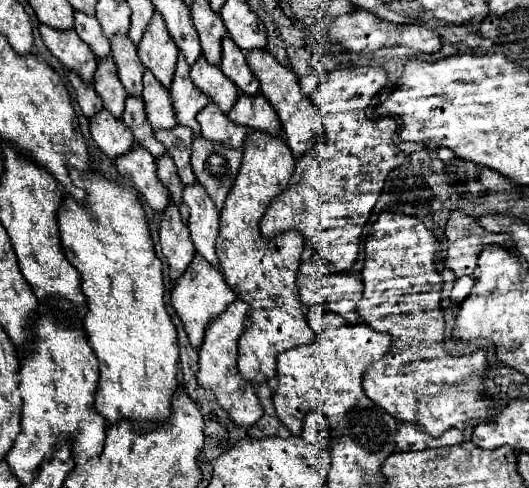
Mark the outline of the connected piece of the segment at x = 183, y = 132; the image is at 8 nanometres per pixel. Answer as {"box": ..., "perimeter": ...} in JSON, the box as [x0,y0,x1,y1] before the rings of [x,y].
{"box":[154,126,194,184],"perimeter":[[[176,126],[172,130],[160,130],[154,132],[156,140],[160,140],[166,148],[166,154],[174,160],[178,176],[182,180],[182,184],[194,184],[194,172],[190,168],[190,152],[192,152],[192,130],[184,128],[184,126]]]}

